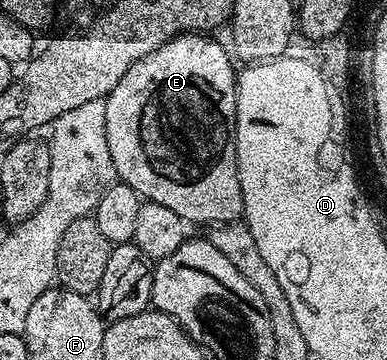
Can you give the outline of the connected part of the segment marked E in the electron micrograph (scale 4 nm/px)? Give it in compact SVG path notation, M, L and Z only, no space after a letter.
M207 33L173 37L132 65L106 98L105 136L118 182L129 185L146 202L173 209L189 225L233 223L243 214L235 148L237 67L224 47Z

